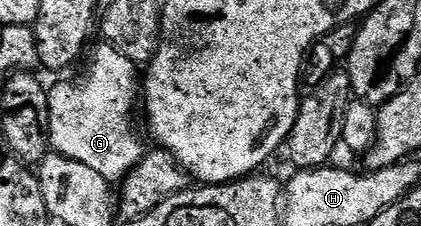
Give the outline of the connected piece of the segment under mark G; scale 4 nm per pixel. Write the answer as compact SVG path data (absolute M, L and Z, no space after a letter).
M104 42L101 45L92 56L88 73L81 80L76 80L73 84L51 85L48 88L51 151L60 152L66 157L74 158L76 162L90 166L98 174L102 174L102 178L120 182L134 165L143 160L146 151L146 145L136 133L136 99L141 99L142 84L138 76L136 80L137 65L132 64L126 54L122 54L110 43Z

